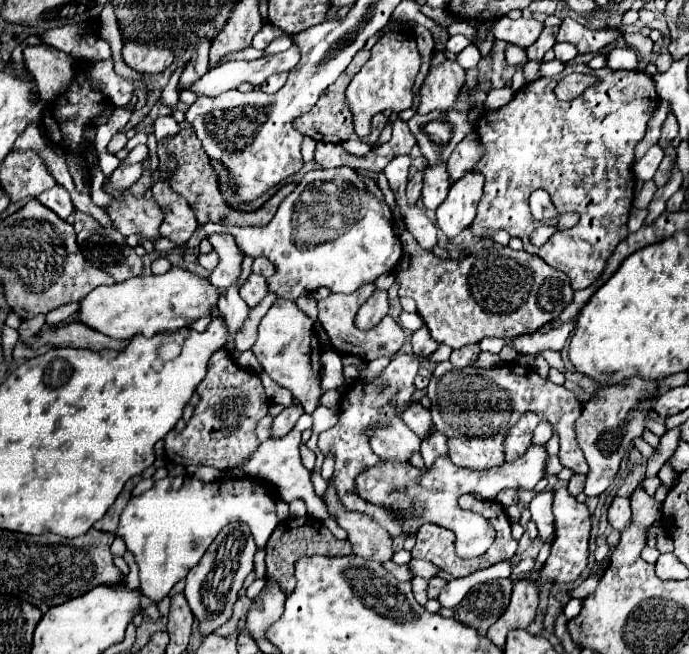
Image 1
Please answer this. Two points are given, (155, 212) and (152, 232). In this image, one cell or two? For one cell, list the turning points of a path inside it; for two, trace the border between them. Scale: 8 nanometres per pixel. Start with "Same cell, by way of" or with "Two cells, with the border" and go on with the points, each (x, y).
Same cell, by way of (153, 222)

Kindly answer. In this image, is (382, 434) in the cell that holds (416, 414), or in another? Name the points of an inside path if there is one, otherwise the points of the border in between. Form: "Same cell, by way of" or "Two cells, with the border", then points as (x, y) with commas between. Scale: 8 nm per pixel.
Two cells, with the border (401, 418), (406, 423), (406, 426), (409, 427), (409, 429), (413, 431), (414, 434), (417, 434), (422, 440)

